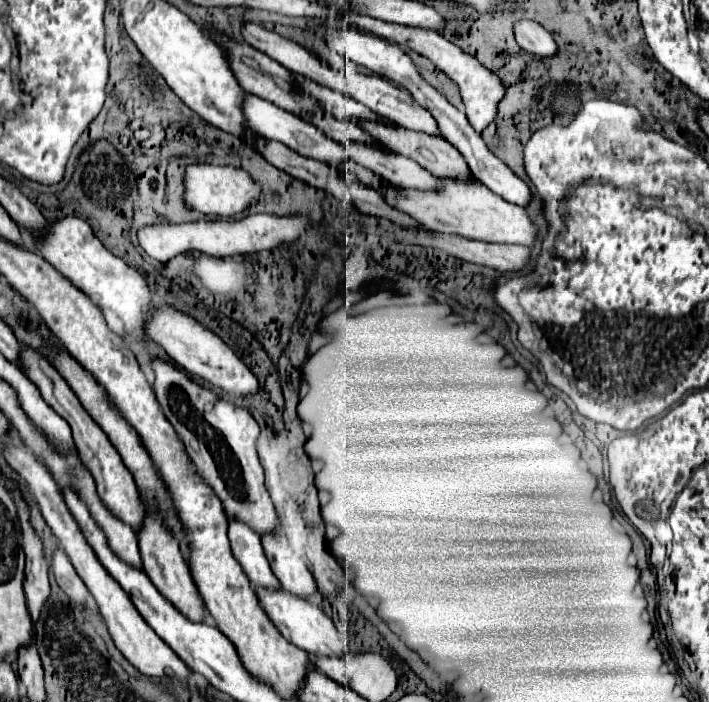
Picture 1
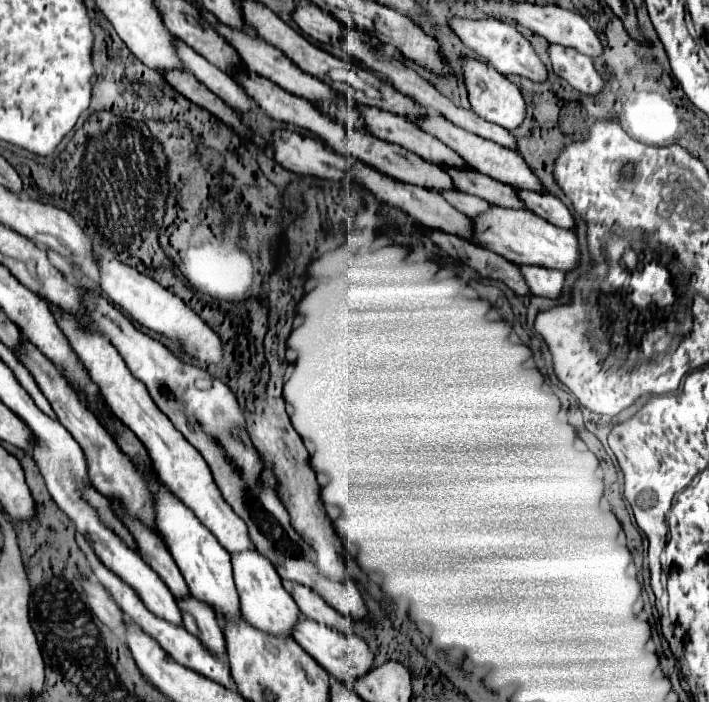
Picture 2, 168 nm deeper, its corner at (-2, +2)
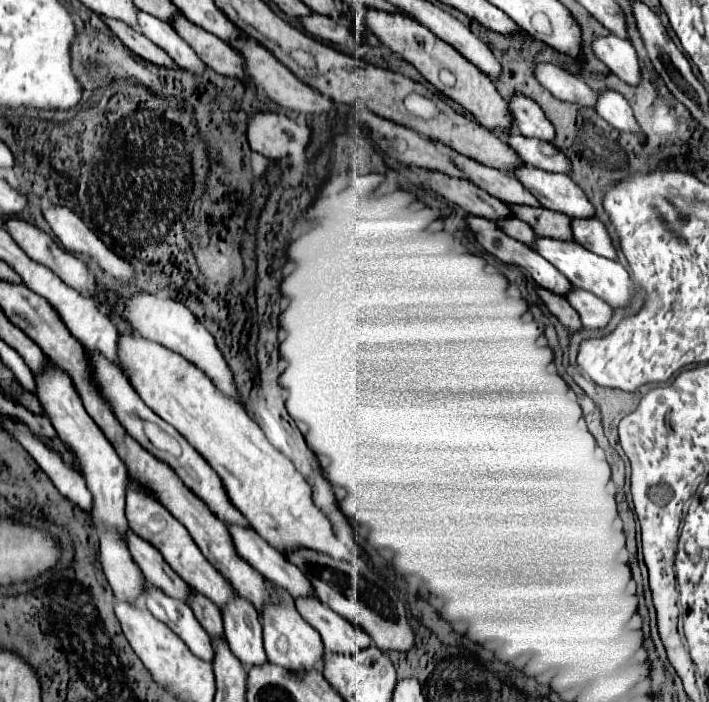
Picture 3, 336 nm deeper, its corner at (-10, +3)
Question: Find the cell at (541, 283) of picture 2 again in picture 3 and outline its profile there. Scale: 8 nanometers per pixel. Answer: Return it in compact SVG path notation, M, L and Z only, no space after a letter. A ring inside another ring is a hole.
M572 287L566 293L566 301L578 311L582 325L586 325L588 329L604 327L612 315L610 305L606 301L602 301L600 297L594 297L594 293L590 293L586 289Z

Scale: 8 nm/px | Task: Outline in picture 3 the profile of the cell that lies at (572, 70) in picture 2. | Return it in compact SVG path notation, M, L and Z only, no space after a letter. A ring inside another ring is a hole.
M610 87L598 91L596 111L598 111L600 117L604 117L616 129L620 129L620 131L634 131L644 141L644 137L640 133L640 127L636 125L636 119L632 115L630 105L628 105L628 101L618 91L614 91Z

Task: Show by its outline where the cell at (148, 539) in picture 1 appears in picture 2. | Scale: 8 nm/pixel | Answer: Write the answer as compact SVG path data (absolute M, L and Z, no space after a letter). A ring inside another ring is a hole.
M192 596L186 600L178 600L178 606L182 610L184 628L196 638L200 638L206 650L212 650L212 654L218 654L218 658L224 658L226 640L224 640L220 622L214 616L214 610L210 610L210 606L206 606L204 602Z

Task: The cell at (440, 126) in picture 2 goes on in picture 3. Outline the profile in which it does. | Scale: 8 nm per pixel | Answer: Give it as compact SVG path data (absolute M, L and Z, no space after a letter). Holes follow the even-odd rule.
M522 163L514 167L514 173L508 175L516 177L546 209L566 213L568 217L592 217L594 209L582 189L574 185L564 173L550 173L540 167Z

